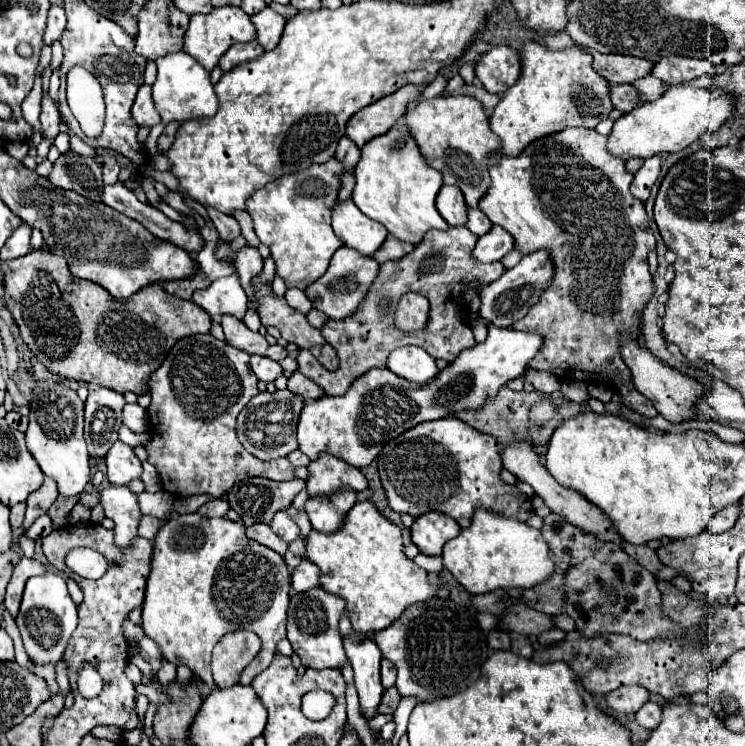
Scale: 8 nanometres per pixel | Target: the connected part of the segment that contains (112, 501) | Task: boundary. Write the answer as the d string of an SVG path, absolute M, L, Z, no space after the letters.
M104 484L98 494L106 516L114 522L114 544L120 550L130 548L132 542L138 538L138 524L142 518L138 496L130 492L128 486L110 484Z

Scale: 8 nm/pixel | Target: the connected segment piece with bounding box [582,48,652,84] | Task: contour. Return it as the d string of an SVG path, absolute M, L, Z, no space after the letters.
M582 48L582 50L592 54L592 68L608 82L632 84L638 78L650 74L650 70L652 70L652 62L648 62L644 58L622 56L622 54L600 54L590 48Z

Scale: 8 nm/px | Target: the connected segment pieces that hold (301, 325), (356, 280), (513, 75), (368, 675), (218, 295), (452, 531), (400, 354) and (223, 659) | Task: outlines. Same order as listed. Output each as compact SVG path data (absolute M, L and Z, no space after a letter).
M260 274L252 276L250 284L252 284L254 292L256 292L256 302L258 302L256 312L260 314L260 320L262 320L264 326L276 326L276 328L282 332L282 338L284 338L286 342L294 342L298 348L310 350L310 352L316 356L316 360L318 360L326 370L332 372L332 370L338 368L338 354L336 354L336 350L322 338L320 330L316 330L314 326L308 324L308 320L306 320L306 316L304 316L302 312L290 308L288 302L286 302L282 296L276 296L276 294L272 292L272 286L260 280Z
M342 246L332 256L326 274L320 276L316 282L312 282L304 290L304 294L308 296L312 306L322 310L328 318L342 320L342 318L350 316L358 308L358 304L364 300L370 284L374 282L374 278L378 274L378 268L380 268L380 264L374 258L364 256L364 254L360 254L360 252L356 252L356 250L348 248L348 246Z
M498 44L476 62L476 78L492 94L506 92L520 76L522 62L518 50L506 44Z
M346 636L344 648L354 668L354 684L360 696L360 712L364 718L372 718L378 714L378 704L384 692L380 684L382 652L378 650L376 642L372 642L370 638L356 644L350 636Z
M236 274L218 278L204 290L196 290L192 302L198 304L202 310L206 310L212 318L232 314L242 320L244 312L248 310L248 298Z
M430 512L422 514L420 518L414 518L410 532L412 532L412 542L418 546L422 554L440 556L444 542L458 536L460 526L442 512Z
M404 346L394 350L388 358L388 368L394 374L416 384L426 384L438 374L434 358L426 350L416 346Z
M230 632L214 648L212 674L218 688L228 688L238 684L242 670L260 652L260 638L252 632Z

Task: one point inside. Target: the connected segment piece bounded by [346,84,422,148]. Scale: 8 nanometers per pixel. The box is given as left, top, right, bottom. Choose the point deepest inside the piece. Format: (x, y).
(377, 118)

